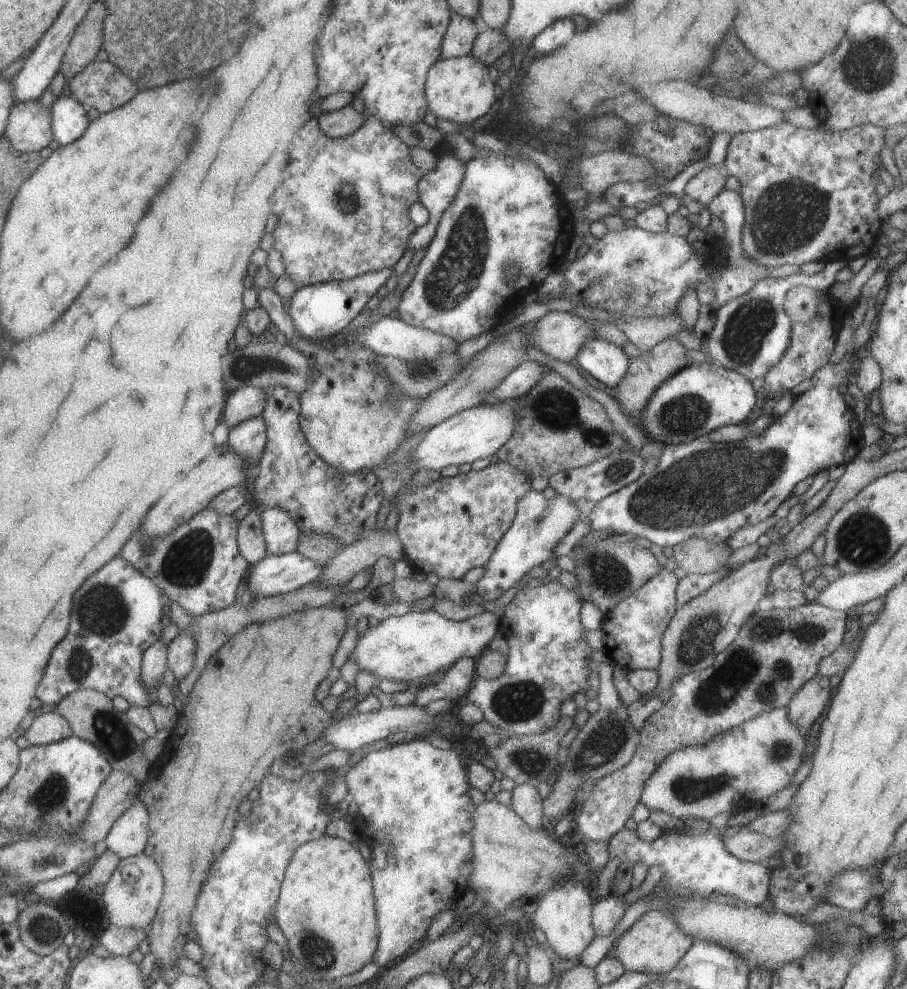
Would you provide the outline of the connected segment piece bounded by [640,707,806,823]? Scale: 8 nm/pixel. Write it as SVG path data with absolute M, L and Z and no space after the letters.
M776 707L755 719L743 722L739 727L712 737L706 744L687 746L671 752L645 782L640 804L650 811L666 812L681 823L686 818L708 821L718 812L736 812L753 806L757 808L761 801L789 786L792 775L801 765L805 739L805 733L788 722L786 708Z

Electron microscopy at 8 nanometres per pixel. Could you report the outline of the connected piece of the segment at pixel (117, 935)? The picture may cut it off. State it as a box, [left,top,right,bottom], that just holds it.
[99,924,145,957]

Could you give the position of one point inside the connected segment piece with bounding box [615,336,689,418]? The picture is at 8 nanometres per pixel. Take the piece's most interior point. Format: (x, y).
(644, 374)

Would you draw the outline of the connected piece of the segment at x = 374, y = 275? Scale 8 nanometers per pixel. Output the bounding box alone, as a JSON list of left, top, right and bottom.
[287,267,394,343]

